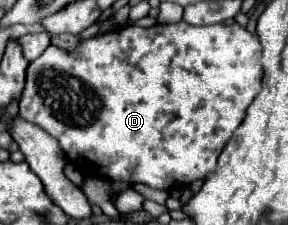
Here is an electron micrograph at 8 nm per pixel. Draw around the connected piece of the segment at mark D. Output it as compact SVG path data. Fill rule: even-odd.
M175 22L175 24L155 24L151 28L141 28L141 26L127 26L119 28L113 32L105 32L99 36L93 36L89 40L83 40L77 52L69 54L57 46L49 46L45 54L29 62L27 68L27 82L25 90L21 94L19 102L19 114L31 122L43 128L47 134L59 140L61 150L65 156L81 166L87 174L99 176L99 178L109 178L109 180L125 180L127 184L145 184L157 190L175 190L183 188L195 180L205 180L217 164L217 158L225 146L225 142L231 138L233 130L241 124L245 118L245 110L255 98L259 90L259 74L263 72L261 68L261 44L259 38L251 32L247 32L239 24L211 24L211 26L193 26L187 22Z

